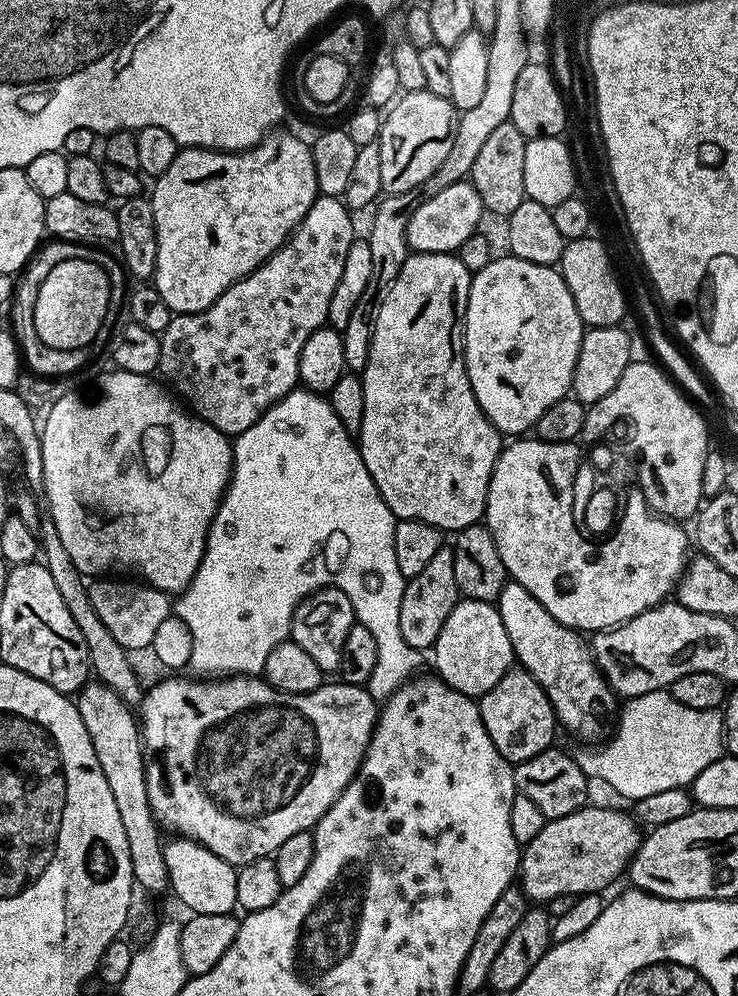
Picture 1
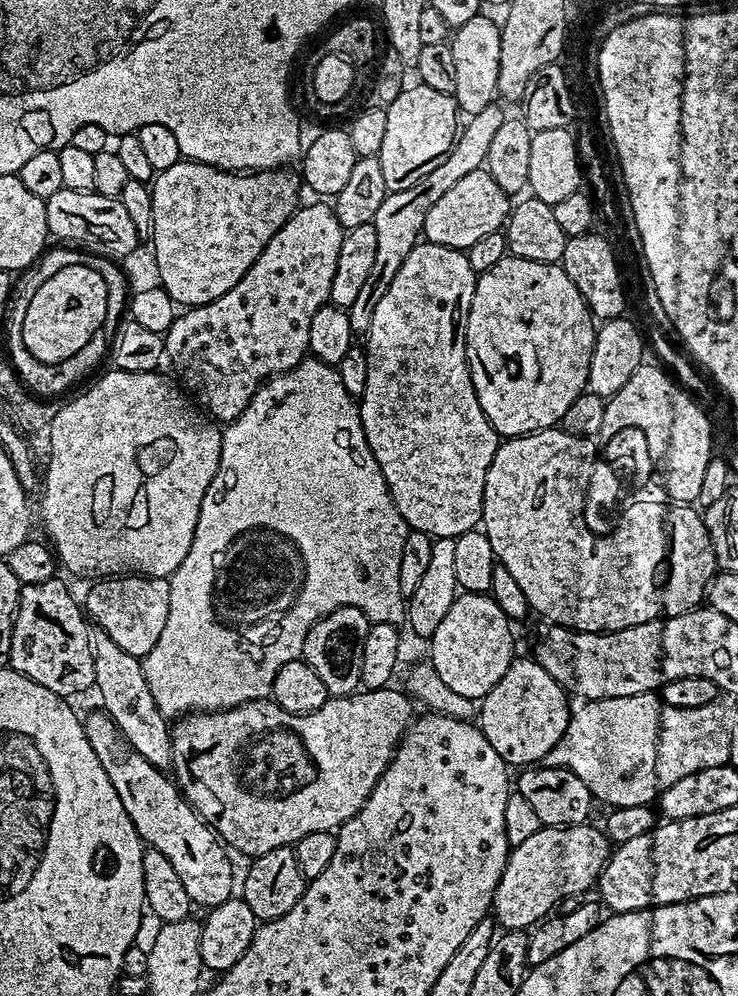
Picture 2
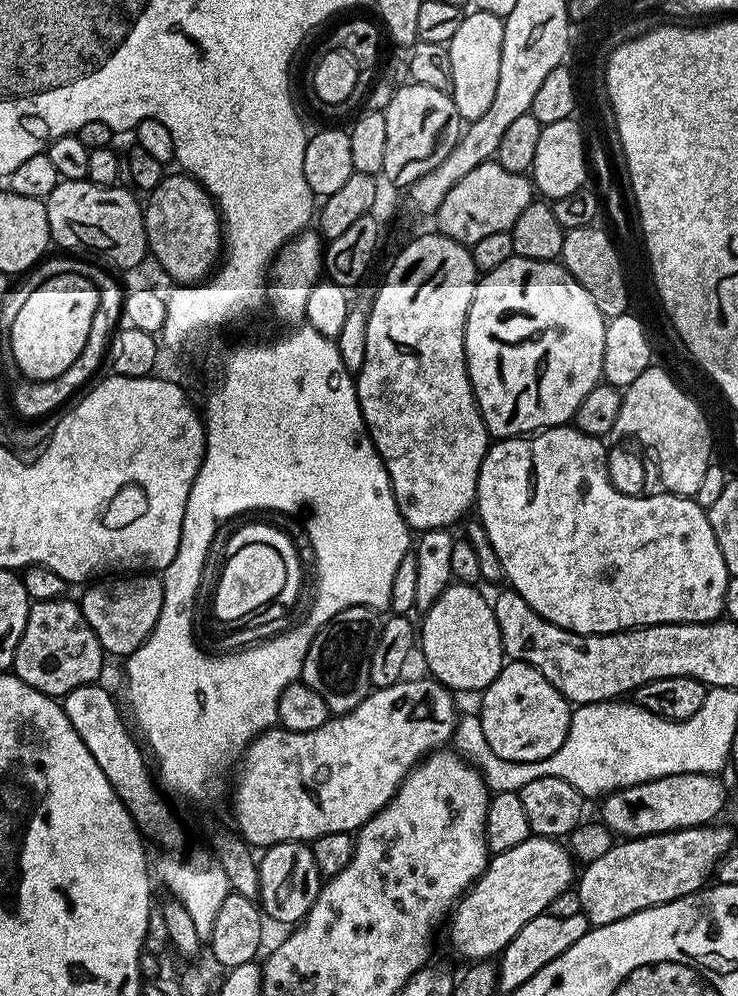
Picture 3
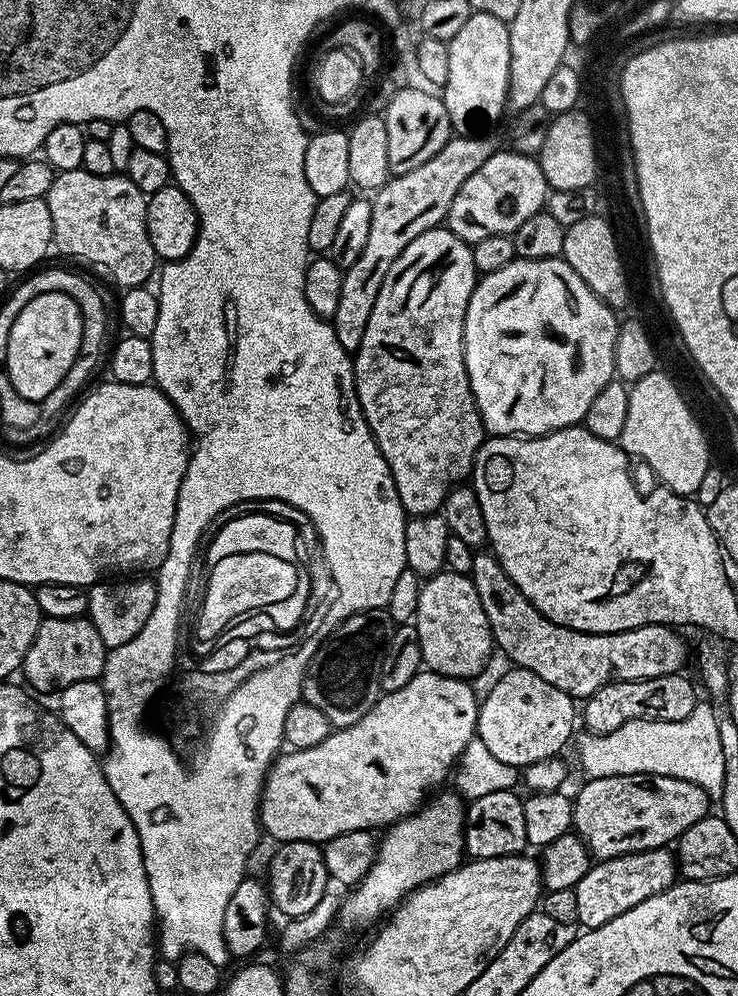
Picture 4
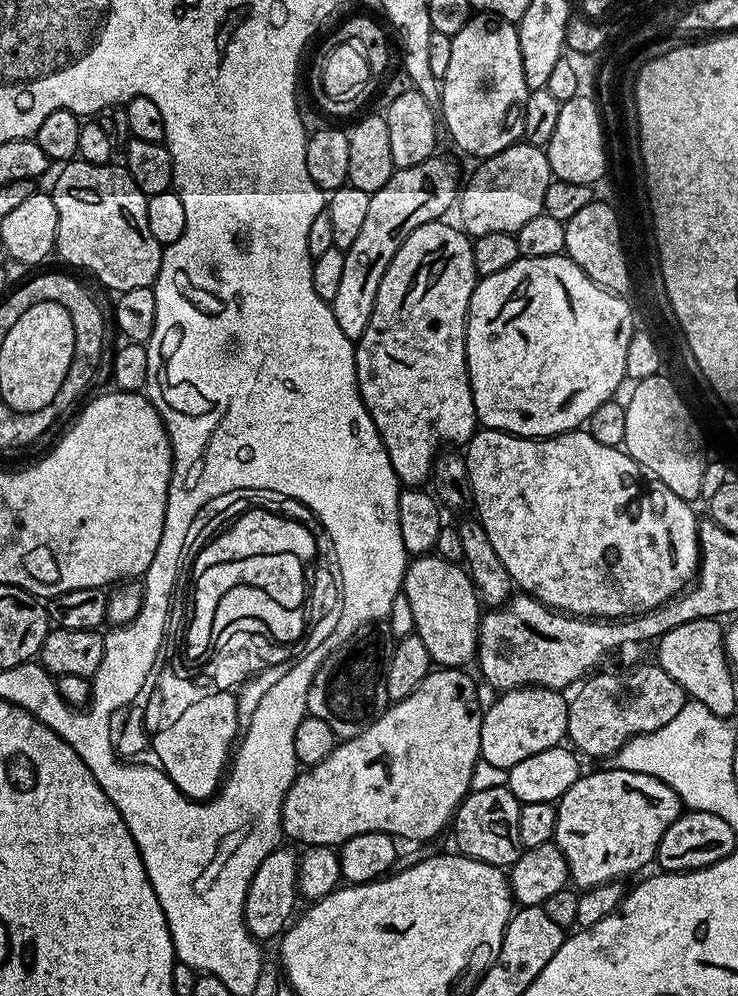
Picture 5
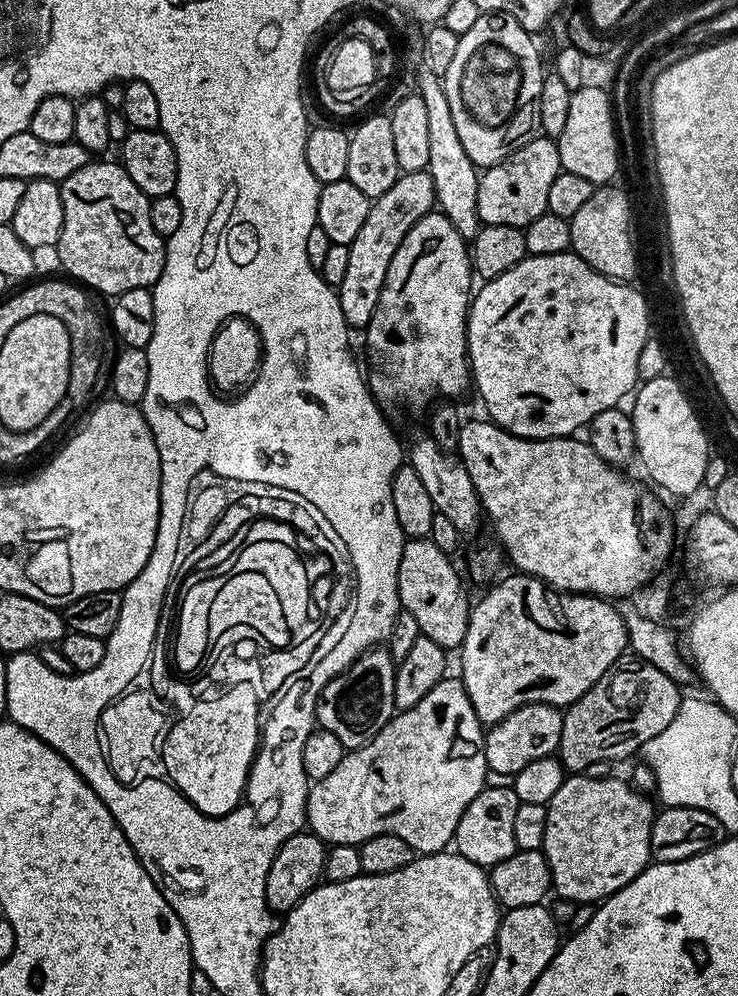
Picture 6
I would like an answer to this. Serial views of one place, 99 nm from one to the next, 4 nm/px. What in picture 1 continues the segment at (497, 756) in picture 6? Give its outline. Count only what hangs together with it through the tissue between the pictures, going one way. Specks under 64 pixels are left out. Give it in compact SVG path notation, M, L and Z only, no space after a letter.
M509 668L506 674L502 674L498 686L479 697L478 703L486 734L490 734L498 754L502 754L502 758L506 758L513 765L521 764L523 760L534 758L534 754L553 747L555 740L552 739L558 733L556 712L550 698L546 698L542 686L538 686L538 682L525 668Z

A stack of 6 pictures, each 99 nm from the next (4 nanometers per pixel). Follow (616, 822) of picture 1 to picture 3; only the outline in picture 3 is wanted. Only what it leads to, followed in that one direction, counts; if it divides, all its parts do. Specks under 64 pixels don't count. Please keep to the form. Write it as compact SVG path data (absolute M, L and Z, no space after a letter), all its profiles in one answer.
M529 835L526 842L518 842L505 852L495 853L484 867L484 873L472 887L457 901L455 908L447 921L448 940L452 948L460 956L465 956L465 961L475 962L487 960L503 952L504 948L526 922L530 922L536 916L543 916L548 911L550 902L558 898L558 894L569 891L573 887L578 876L578 864L571 851L559 839L550 836Z

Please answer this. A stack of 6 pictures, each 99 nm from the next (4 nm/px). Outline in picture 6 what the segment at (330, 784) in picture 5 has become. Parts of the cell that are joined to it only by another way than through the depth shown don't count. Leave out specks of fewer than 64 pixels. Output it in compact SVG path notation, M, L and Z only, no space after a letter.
M458 678L440 680L438 686L434 686L434 690L430 690L430 694L426 694L426 698L422 698L422 702L418 702L416 708L411 708L405 712L396 712L385 728L373 740L366 742L360 748L345 751L342 762L338 762L338 766L334 766L334 770L330 770L330 774L326 774L326 778L315 781L309 787L308 807L306 809L307 827L328 846L333 844L359 846L375 836L394 834L406 841L412 847L413 853L427 854L429 852L445 851L453 843L458 822L462 818L462 814L466 814L466 806L470 806L470 802L474 802L474 798L478 798L478 794L487 785L489 770L486 754L484 753L485 735L485 729L482 727L479 718L474 714L474 706L470 706L470 698L466 694L464 683Z

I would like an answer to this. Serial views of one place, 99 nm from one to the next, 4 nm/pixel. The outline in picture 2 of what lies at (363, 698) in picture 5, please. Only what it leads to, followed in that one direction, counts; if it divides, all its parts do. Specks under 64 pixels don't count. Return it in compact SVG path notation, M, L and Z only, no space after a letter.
M354 606L345 608L335 608L329 616L324 616L311 625L304 639L304 651L302 658L322 678L322 683L326 685L329 697L333 696L351 696L353 692L360 688L360 667L362 666L362 642L368 633L368 617L362 614Z

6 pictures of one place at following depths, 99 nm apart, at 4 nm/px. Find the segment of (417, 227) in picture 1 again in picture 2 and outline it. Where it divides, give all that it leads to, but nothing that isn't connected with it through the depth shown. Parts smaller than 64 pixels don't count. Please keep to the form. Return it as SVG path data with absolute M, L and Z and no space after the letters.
M484 168L474 170L474 174L466 174L455 186L450 186L434 206L430 206L430 214L426 214L423 239L429 244L467 250L478 242L478 238L486 238L486 234L494 234L505 227L510 211L510 196L504 192L494 178Z

